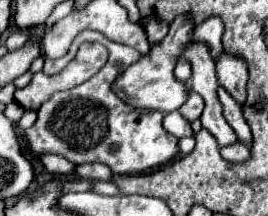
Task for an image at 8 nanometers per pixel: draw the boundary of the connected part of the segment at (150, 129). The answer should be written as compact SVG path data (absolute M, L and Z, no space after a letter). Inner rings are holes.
M82 31L74 39L68 55L60 59L46 59L44 69L64 69L74 59L78 47L84 41L102 43L104 47L108 47L110 51L108 63L86 83L68 91L56 91L50 97L50 101L46 101L38 109L38 119L34 127L26 131L30 149L36 155L40 153L64 155L76 165L100 161L106 163L114 175L140 175L170 163L180 153L180 149L178 149L178 139L170 137L170 133L166 133L166 129L162 127L162 113L134 109L112 91L112 83L116 81L116 77L122 75L126 67L130 67L140 59L140 53L136 49L114 43L98 31ZM114 143L118 145L118 151L110 151Z

